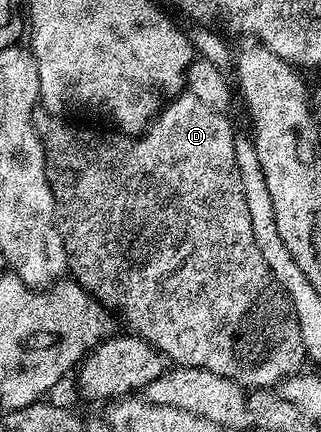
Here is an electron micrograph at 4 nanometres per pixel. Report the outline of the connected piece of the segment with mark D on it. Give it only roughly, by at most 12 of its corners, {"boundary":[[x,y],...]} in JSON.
{"boundary":[[37,110],[75,283],[173,365],[305,363],[223,111]]}

